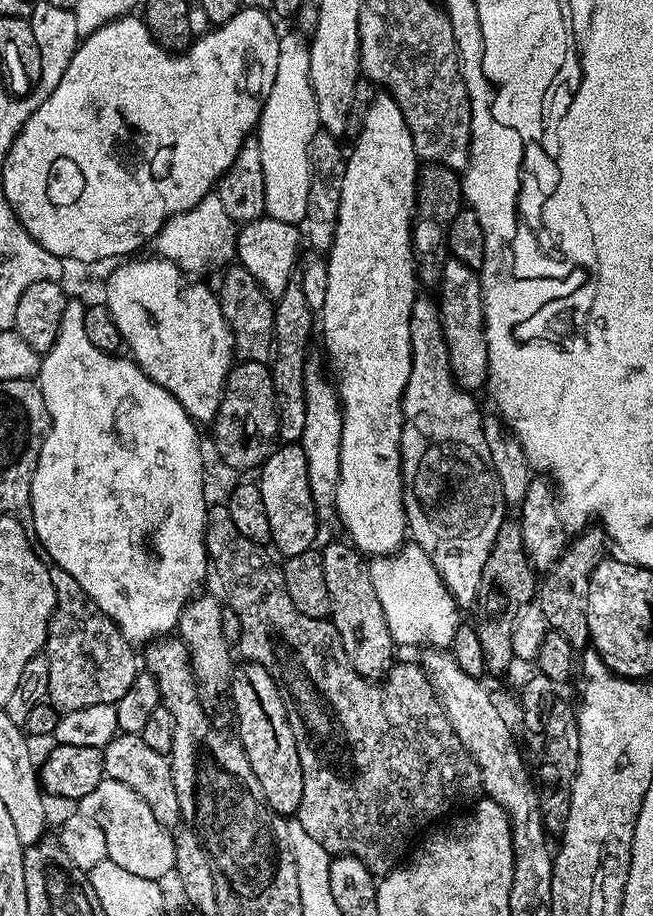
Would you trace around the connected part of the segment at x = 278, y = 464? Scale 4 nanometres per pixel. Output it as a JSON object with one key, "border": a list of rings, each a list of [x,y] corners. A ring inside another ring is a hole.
{"border":[[[281,443],[264,461],[259,469],[258,483],[262,490],[262,503],[266,506],[266,514],[270,518],[271,547],[276,547],[281,552],[281,557],[287,558],[294,554],[313,551],[316,540],[316,520],[318,521],[318,509],[312,501],[310,490],[310,478],[308,477],[308,458],[303,447],[299,443]]]}

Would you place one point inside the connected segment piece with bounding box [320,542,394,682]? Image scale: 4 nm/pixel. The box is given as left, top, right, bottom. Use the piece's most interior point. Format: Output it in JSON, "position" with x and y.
{"position":[356,613]}

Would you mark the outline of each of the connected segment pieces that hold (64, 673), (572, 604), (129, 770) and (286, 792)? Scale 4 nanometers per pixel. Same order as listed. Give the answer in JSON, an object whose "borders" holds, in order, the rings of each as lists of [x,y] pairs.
{"borders":[[[[66,570],[60,572],[60,586],[56,590],[56,608],[52,612],[52,620],[48,623],[48,643],[46,655],[50,662],[50,686],[48,687],[48,700],[61,713],[82,710],[86,706],[98,706],[99,704],[116,704],[130,686],[134,686],[134,678],[138,671],[138,656],[134,653],[133,645],[120,632],[120,628],[102,610],[96,612],[92,608],[94,598],[86,594],[86,590],[80,592],[82,586],[76,588],[68,576],[64,576]]],[[[581,531],[565,547],[563,554],[560,556],[560,560],[553,565],[551,571],[538,584],[538,603],[542,606],[542,614],[546,614],[546,622],[548,623],[549,629],[562,633],[574,646],[581,646],[580,644],[584,643],[587,645],[589,643],[587,590],[590,587],[590,566],[599,563],[605,555],[605,533],[588,531]]],[[[117,734],[102,751],[107,779],[130,786],[130,790],[134,790],[134,794],[138,794],[138,798],[142,798],[150,810],[154,810],[154,818],[158,818],[162,827],[172,830],[181,823],[178,790],[174,790],[172,761],[168,756],[158,754],[158,750],[146,746],[139,734]]],[[[240,662],[232,670],[231,692],[232,704],[236,707],[236,724],[240,727],[238,739],[246,758],[250,758],[258,782],[262,782],[266,802],[270,802],[280,816],[295,817],[302,802],[302,762],[298,758],[290,704],[277,677],[266,666]]]]}

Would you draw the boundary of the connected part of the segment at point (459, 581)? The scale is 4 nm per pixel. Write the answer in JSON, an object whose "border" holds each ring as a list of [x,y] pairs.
{"border":[[[428,294],[417,295],[410,314],[410,378],[402,398],[402,438],[400,439],[400,475],[404,477],[404,518],[411,539],[434,562],[442,582],[461,609],[475,605],[482,566],[490,558],[499,527],[506,519],[502,486],[495,473],[493,459],[483,433],[484,416],[467,388],[460,388],[450,366],[450,354],[442,330],[440,306]]]}

